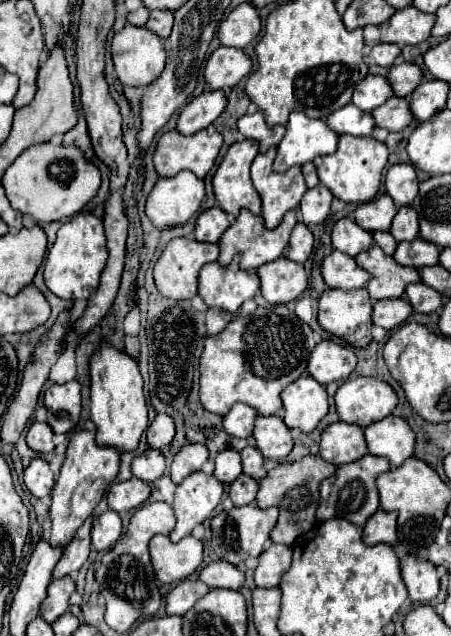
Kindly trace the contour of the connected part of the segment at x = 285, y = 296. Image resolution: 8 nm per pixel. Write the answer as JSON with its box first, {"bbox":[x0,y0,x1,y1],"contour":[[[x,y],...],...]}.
{"bbox":[257,257,309,305],"contour":[[[285,257],[261,265],[257,269],[257,277],[261,281],[261,295],[273,305],[297,299],[309,283],[303,265]]]}

